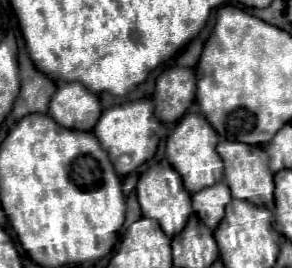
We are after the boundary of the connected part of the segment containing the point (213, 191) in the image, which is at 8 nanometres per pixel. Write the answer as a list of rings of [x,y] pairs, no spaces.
[[[224,182],[214,184],[212,188],[204,188],[196,194],[192,194],[192,208],[196,216],[210,228],[214,230],[220,220],[224,218],[224,208],[230,202],[230,192]]]

